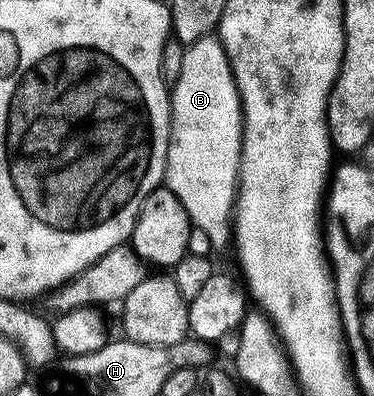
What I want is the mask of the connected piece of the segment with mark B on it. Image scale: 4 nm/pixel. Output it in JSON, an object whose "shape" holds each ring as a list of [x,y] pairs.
{"shape":[[[218,36],[202,37],[189,47],[182,60],[181,73],[171,94],[171,143],[178,145],[212,145],[223,149],[231,145],[231,153],[175,153],[167,154],[166,188],[181,199],[181,207],[189,215],[194,228],[205,231],[212,250],[219,251],[232,244],[233,214],[239,192],[239,160],[243,150],[243,105],[239,102],[239,92],[235,86],[235,76],[227,58],[227,52]]]}

